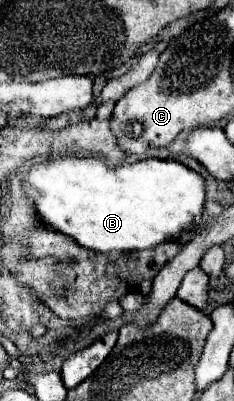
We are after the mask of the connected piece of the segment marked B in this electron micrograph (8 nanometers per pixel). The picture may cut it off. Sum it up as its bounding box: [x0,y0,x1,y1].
[24,156,206,252]

